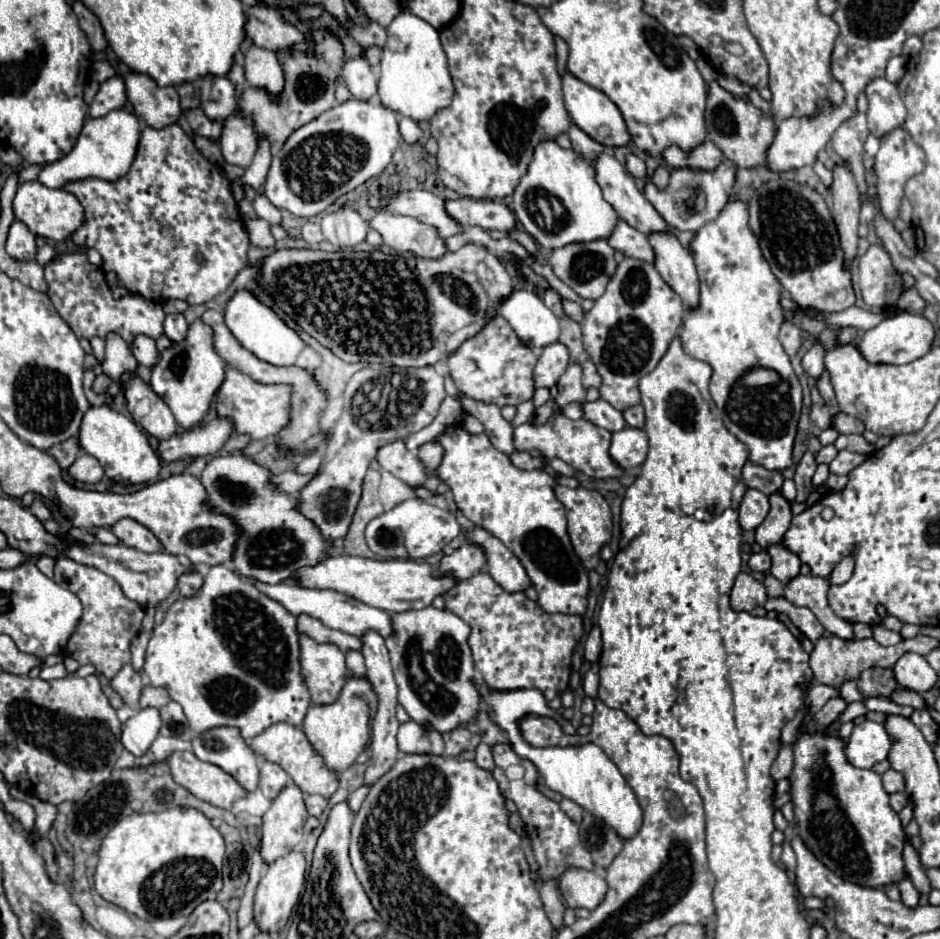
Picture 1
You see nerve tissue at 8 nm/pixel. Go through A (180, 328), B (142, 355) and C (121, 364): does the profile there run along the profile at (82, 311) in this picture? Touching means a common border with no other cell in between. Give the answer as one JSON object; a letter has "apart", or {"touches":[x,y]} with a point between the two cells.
{"A":{"touches":[163,323]},"B":{"touches":[143,334]},"C":{"touches":[119,336]}}

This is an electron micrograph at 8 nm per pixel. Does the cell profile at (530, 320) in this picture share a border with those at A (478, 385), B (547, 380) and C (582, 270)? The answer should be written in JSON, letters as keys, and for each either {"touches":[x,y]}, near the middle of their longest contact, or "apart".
{"A":{"touches":[515,333]},"B":{"touches":[547,345]},"C":"apart"}

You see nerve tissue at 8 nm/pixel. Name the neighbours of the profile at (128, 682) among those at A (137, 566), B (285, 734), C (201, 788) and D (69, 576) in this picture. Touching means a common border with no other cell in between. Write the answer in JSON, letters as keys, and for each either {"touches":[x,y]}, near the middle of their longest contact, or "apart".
{"A":"apart","B":"apart","C":"apart","D":{"touches":[119,670]}}

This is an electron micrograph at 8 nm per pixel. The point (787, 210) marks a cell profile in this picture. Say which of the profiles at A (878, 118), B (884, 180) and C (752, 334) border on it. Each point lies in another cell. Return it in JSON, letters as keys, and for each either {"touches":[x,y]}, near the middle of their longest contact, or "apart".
{"A":"apart","B":"apart","C":{"touches":[760,249]}}

